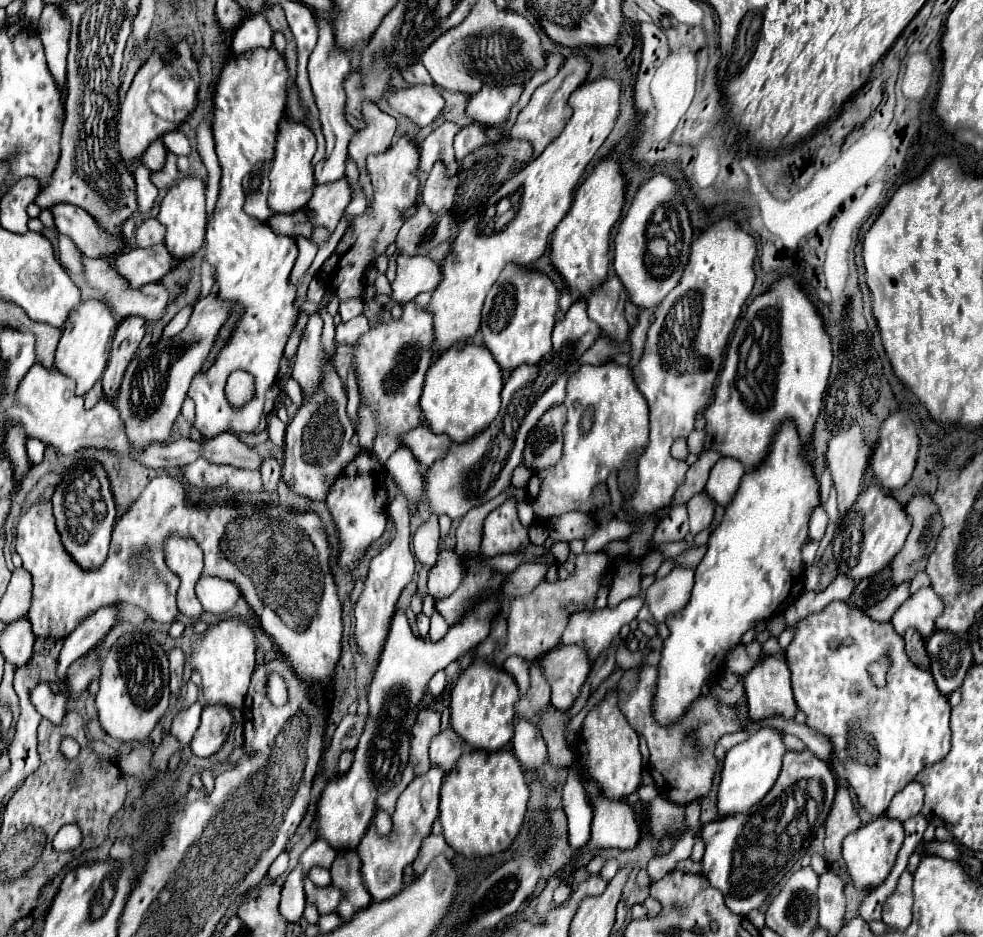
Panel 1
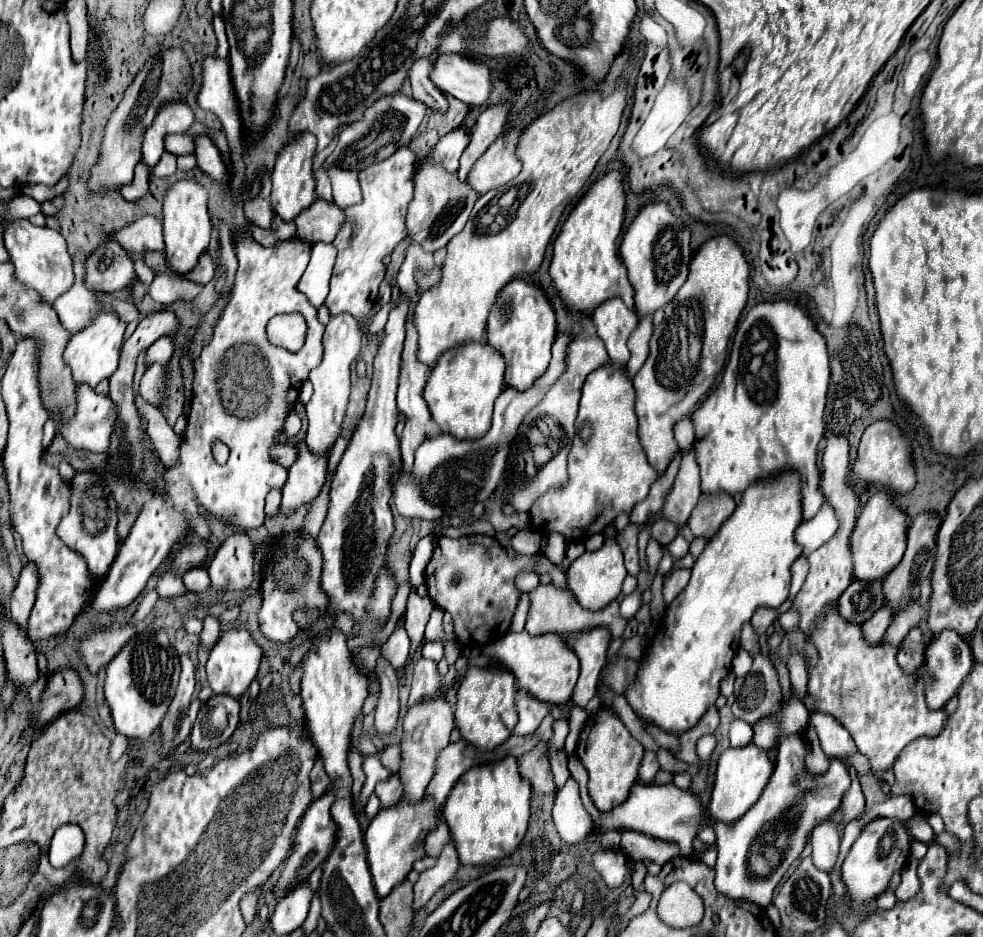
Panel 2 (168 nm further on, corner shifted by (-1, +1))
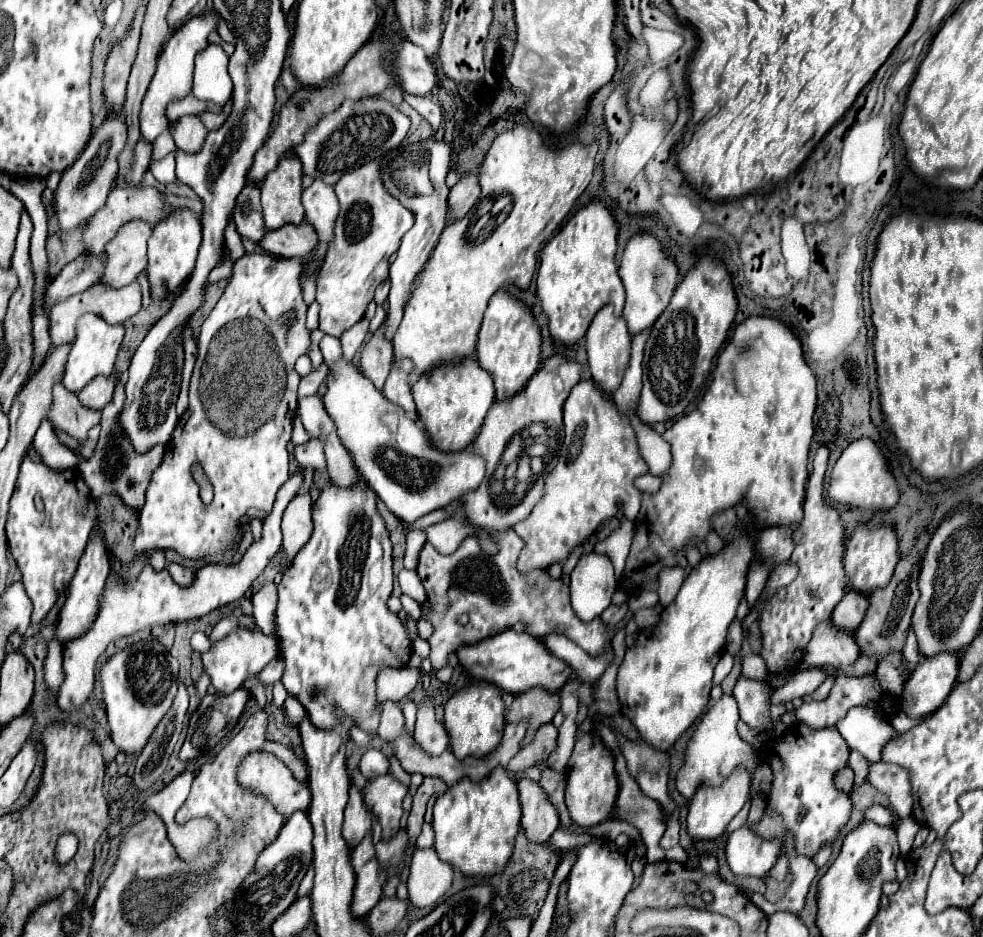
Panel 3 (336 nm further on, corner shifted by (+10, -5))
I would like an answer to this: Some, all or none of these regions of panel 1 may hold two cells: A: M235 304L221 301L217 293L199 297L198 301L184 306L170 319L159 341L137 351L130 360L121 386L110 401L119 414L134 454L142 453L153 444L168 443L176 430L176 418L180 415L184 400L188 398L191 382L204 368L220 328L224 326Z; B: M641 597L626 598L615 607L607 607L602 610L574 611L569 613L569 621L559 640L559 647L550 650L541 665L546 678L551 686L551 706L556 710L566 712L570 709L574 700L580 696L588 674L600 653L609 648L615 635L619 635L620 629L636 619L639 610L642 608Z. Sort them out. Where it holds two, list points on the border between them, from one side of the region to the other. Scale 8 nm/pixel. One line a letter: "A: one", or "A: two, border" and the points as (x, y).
A: two, border (194, 303), (186, 325), (172, 337), (161, 338)
B: two, border (560, 644), (579, 644), (592, 661)

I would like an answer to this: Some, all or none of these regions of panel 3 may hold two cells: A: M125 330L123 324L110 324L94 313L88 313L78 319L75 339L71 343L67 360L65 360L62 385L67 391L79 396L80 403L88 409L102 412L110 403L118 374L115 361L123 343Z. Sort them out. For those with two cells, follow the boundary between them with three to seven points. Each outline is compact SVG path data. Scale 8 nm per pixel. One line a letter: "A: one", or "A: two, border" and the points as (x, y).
A: two, border (115, 372), (107, 376), (98, 375), (92, 378), (78, 394)

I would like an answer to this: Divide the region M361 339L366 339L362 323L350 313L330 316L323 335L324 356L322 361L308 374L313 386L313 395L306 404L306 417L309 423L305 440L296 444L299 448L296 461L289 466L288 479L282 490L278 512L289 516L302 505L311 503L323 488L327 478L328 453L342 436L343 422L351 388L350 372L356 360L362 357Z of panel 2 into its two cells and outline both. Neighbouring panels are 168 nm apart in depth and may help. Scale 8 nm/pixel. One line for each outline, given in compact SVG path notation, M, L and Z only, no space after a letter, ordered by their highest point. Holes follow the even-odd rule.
M350 313L330 316L323 335L324 356L322 361L308 374L313 386L313 395L306 404L306 417L309 423L305 435L305 445L314 455L326 455L331 452L337 440L342 436L343 422L349 401L351 388L350 372L356 360L362 357L361 339L366 339L362 323Z
M304 441L296 444L299 448L296 461L289 466L288 479L282 490L278 512L289 516L302 505L311 503L323 488L327 478L328 454L314 455Z

